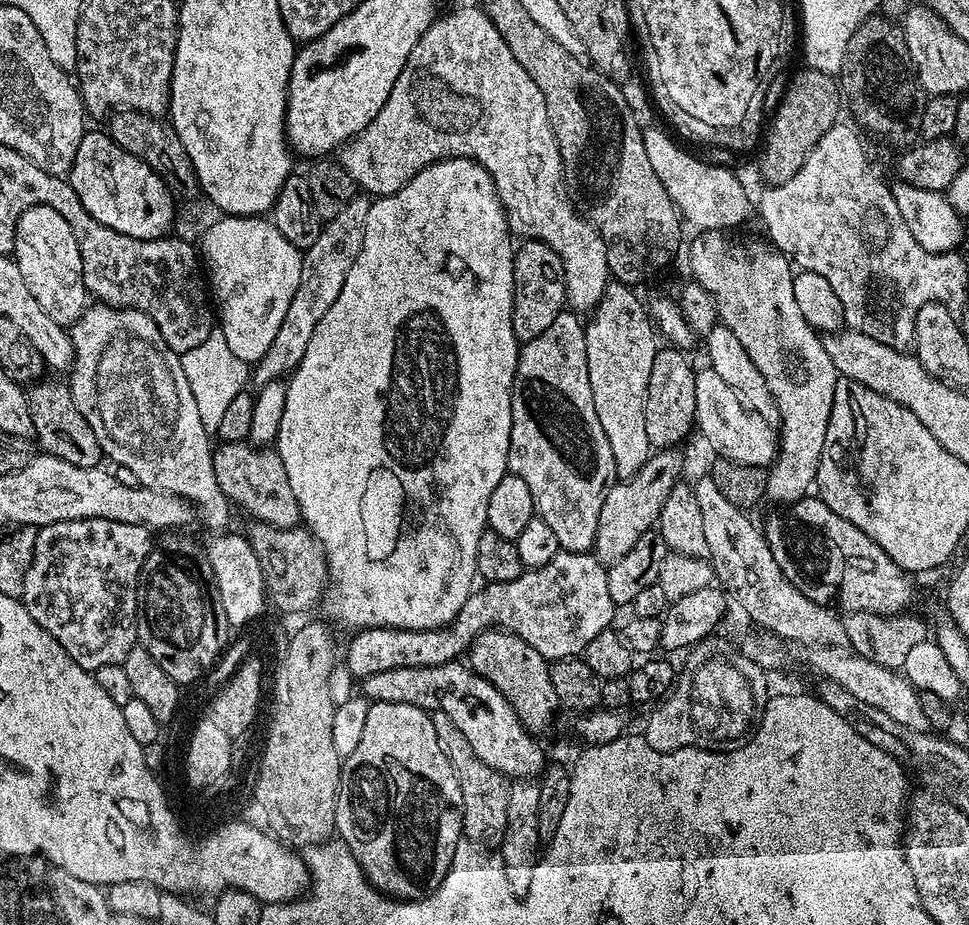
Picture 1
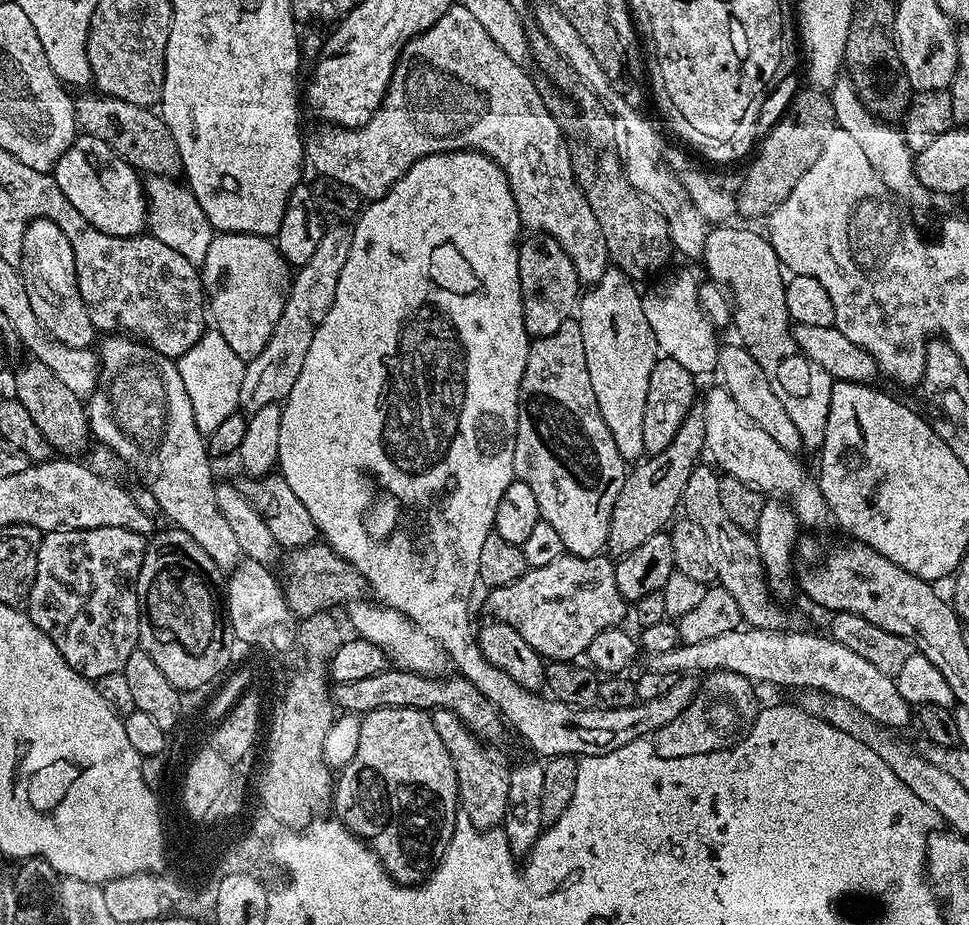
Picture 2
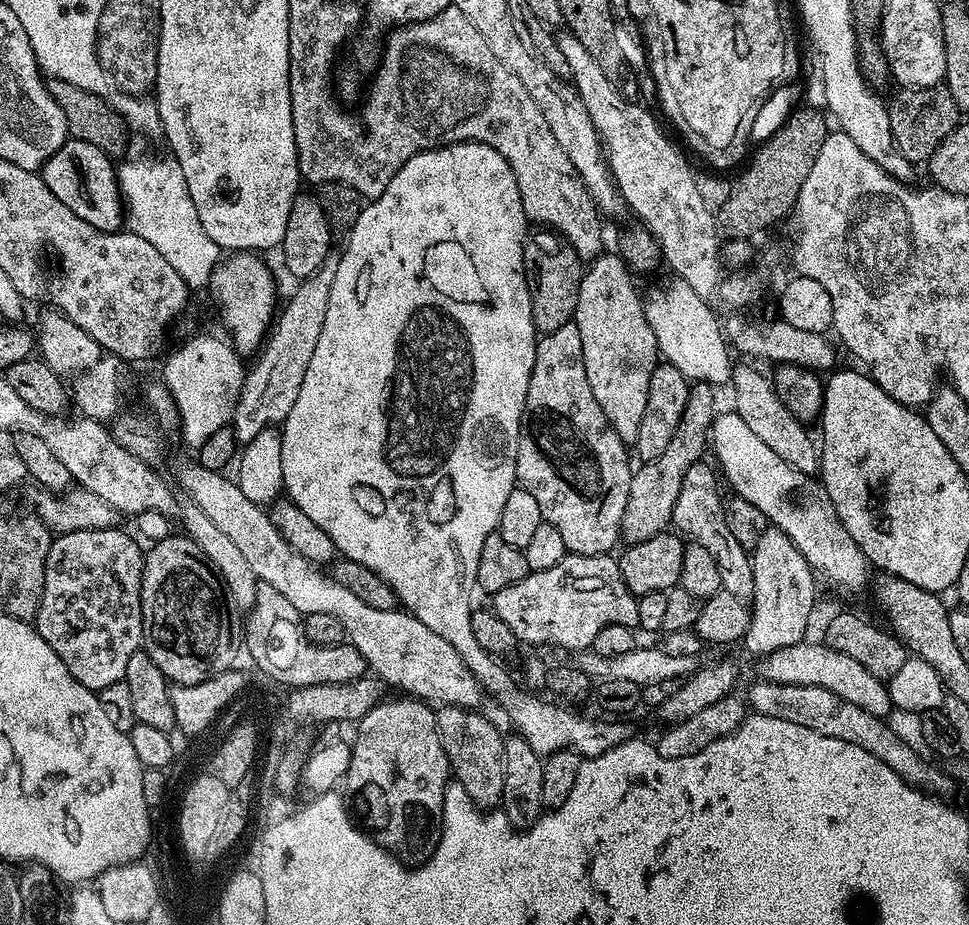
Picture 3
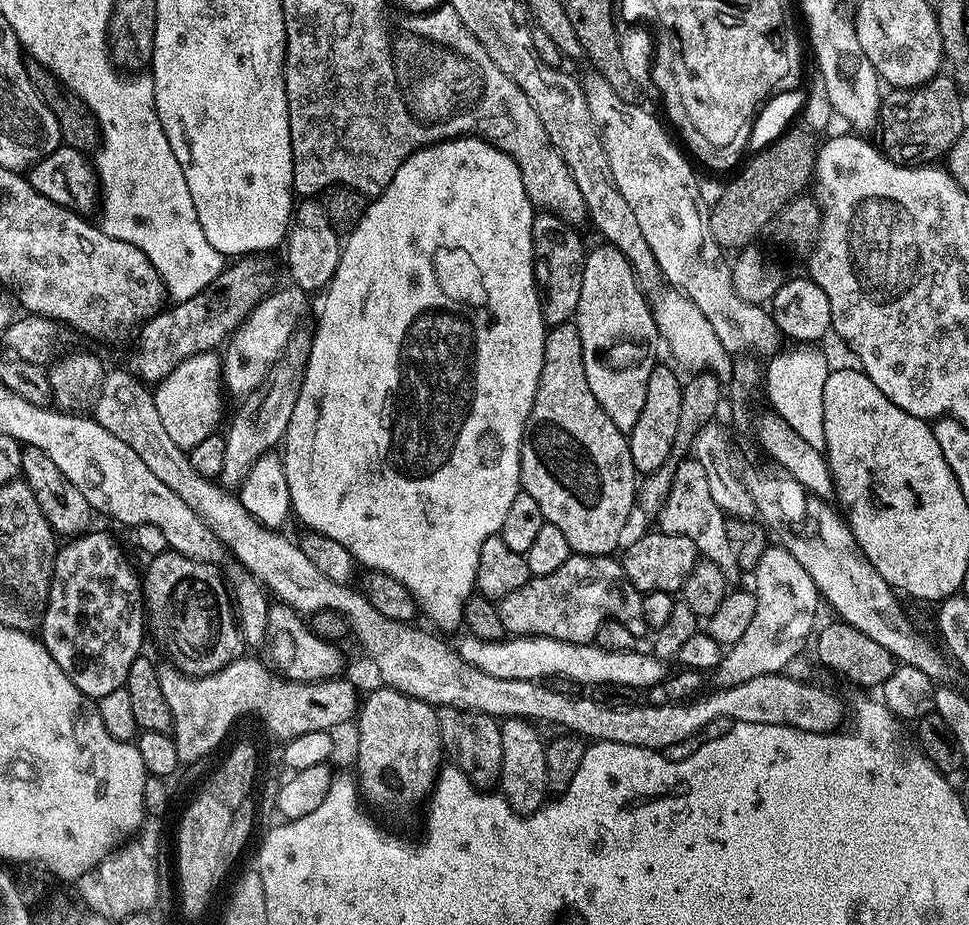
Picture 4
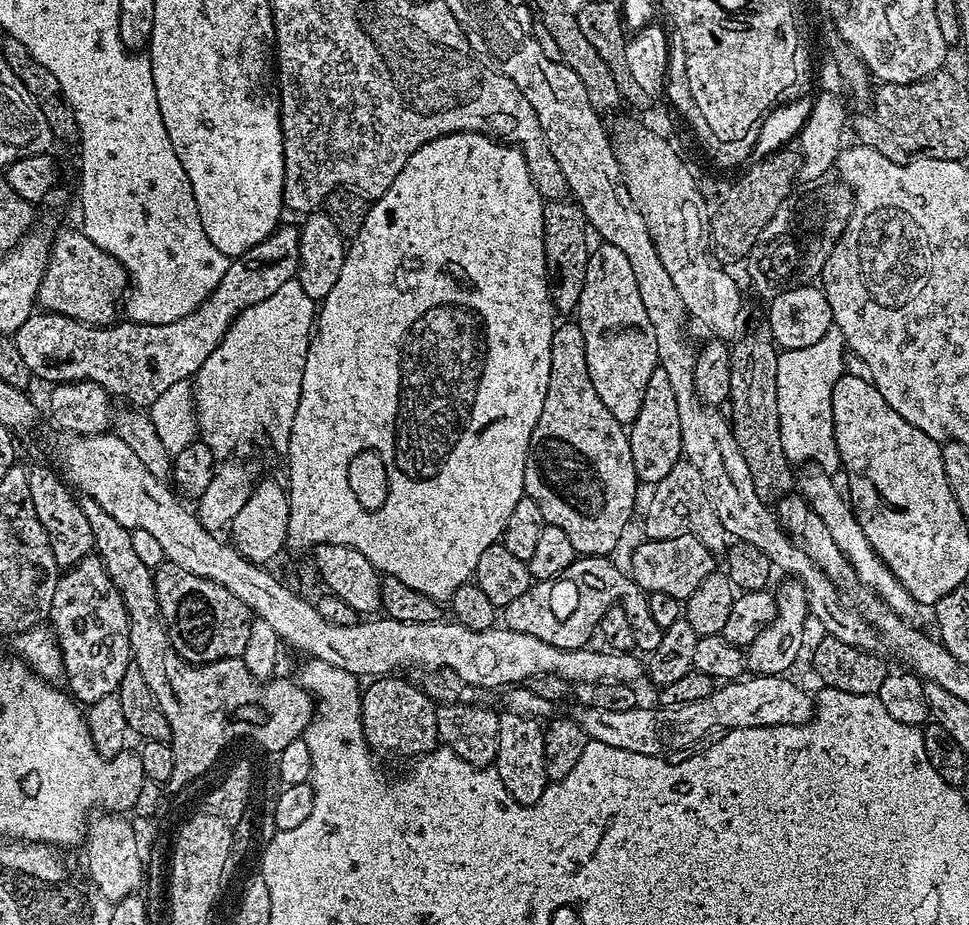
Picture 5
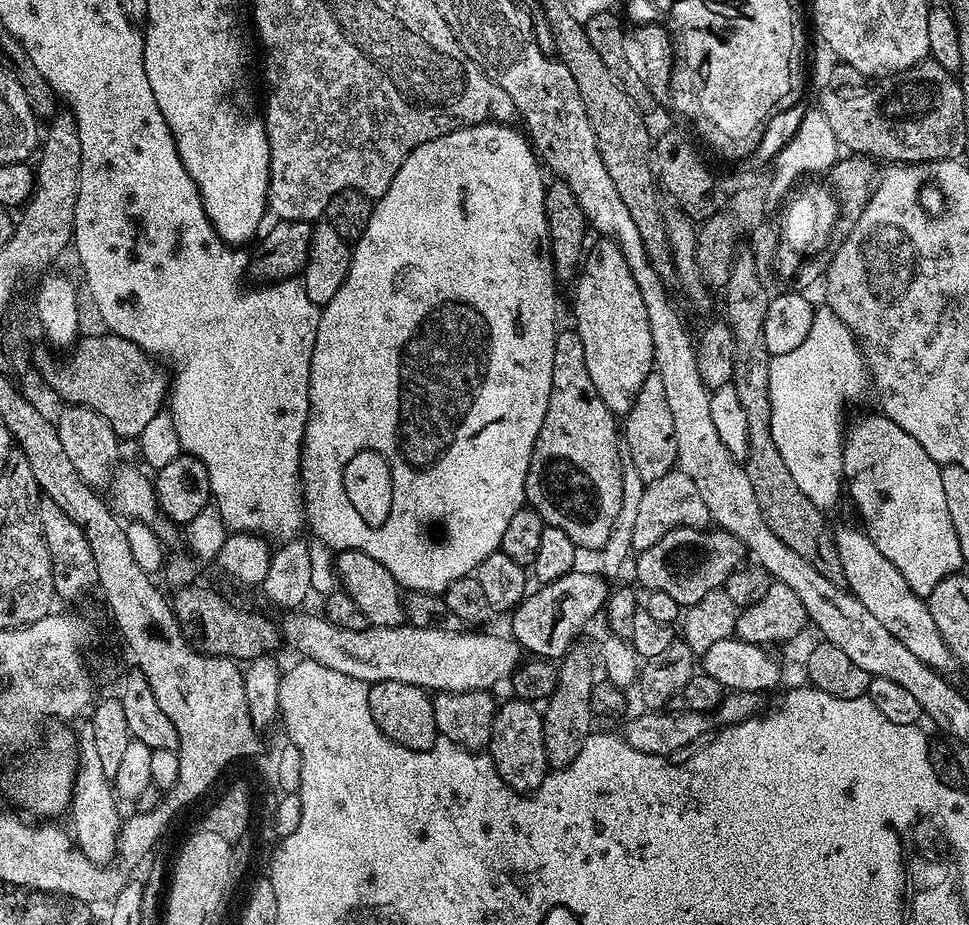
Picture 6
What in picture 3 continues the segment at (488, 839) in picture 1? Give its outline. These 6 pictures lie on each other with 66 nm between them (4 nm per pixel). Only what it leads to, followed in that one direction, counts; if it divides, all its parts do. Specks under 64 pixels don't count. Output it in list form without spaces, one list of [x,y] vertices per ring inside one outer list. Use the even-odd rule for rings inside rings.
[[[440,704],[435,709],[438,738],[442,742],[442,750],[446,750],[446,758],[451,775],[455,783],[470,794],[472,803],[481,810],[492,810],[504,799],[502,778],[506,778],[506,762],[504,761],[504,736],[484,716],[479,716],[479,711],[471,708],[460,708],[456,704]]]

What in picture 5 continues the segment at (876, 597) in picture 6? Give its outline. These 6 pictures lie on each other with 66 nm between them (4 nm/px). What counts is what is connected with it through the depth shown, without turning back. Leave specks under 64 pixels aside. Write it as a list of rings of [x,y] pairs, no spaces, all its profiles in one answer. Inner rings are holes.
[[[815,466],[801,468],[804,469],[801,472],[799,469],[794,476],[794,484],[799,495],[804,497],[804,501],[814,510],[814,514],[818,514],[818,518],[822,518],[822,522],[826,522],[826,527],[833,535],[834,542],[842,550],[842,554],[846,554],[861,585],[874,593],[887,608],[894,610],[899,616],[912,618],[912,615],[918,611],[916,600],[910,594],[910,590],[906,590],[906,586],[902,586],[902,582],[898,582],[898,578],[894,578],[894,574],[886,566],[886,562],[882,562],[882,558],[878,558],[874,546],[870,546],[870,538],[866,538],[866,533],[862,531],[862,526],[852,510],[851,503],[846,499],[845,493],[841,489],[839,492],[832,485],[833,477],[829,473],[823,472],[822,469]]]

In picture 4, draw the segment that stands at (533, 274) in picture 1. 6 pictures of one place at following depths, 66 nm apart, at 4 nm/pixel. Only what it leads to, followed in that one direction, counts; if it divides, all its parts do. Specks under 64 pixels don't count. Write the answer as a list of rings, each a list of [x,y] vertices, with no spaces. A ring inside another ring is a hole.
[[[537,211],[532,218],[532,241],[534,242],[534,258],[536,259],[536,286],[540,289],[540,305],[544,315],[544,323],[548,326],[567,324],[575,317],[578,310],[578,298],[582,298],[582,270],[586,247],[577,229],[552,212]]]

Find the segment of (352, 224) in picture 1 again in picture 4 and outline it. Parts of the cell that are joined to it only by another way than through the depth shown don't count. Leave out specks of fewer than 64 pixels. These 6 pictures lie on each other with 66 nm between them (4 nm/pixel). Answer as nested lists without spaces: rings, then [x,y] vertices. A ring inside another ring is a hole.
[[[297,330],[292,335],[292,343],[289,344],[288,349],[280,355],[276,365],[269,368],[262,391],[255,399],[248,402],[253,402],[253,404],[246,405],[233,418],[228,432],[223,433],[226,442],[226,459],[222,462],[222,470],[218,477],[219,483],[223,487],[229,490],[239,489],[241,482],[244,481],[250,470],[250,466],[254,466],[256,459],[264,452],[275,449],[283,441],[286,426],[290,426],[290,414],[294,414],[294,402],[298,402],[298,394],[304,381],[304,368],[308,364],[311,345],[312,332]]]

